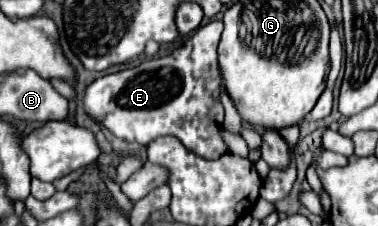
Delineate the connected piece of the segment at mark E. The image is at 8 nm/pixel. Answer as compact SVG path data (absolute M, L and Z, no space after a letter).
M214 19L202 27L178 49L174 49L168 57L154 57L148 61L142 61L138 67L124 69L118 73L104 75L96 79L86 89L84 107L86 113L110 129L116 137L148 145L156 137L162 135L174 135L178 137L190 151L206 157L216 159L228 151L226 141L222 139L222 121L224 121L224 107L220 103L220 67L218 67L218 41L222 35L222 21Z

